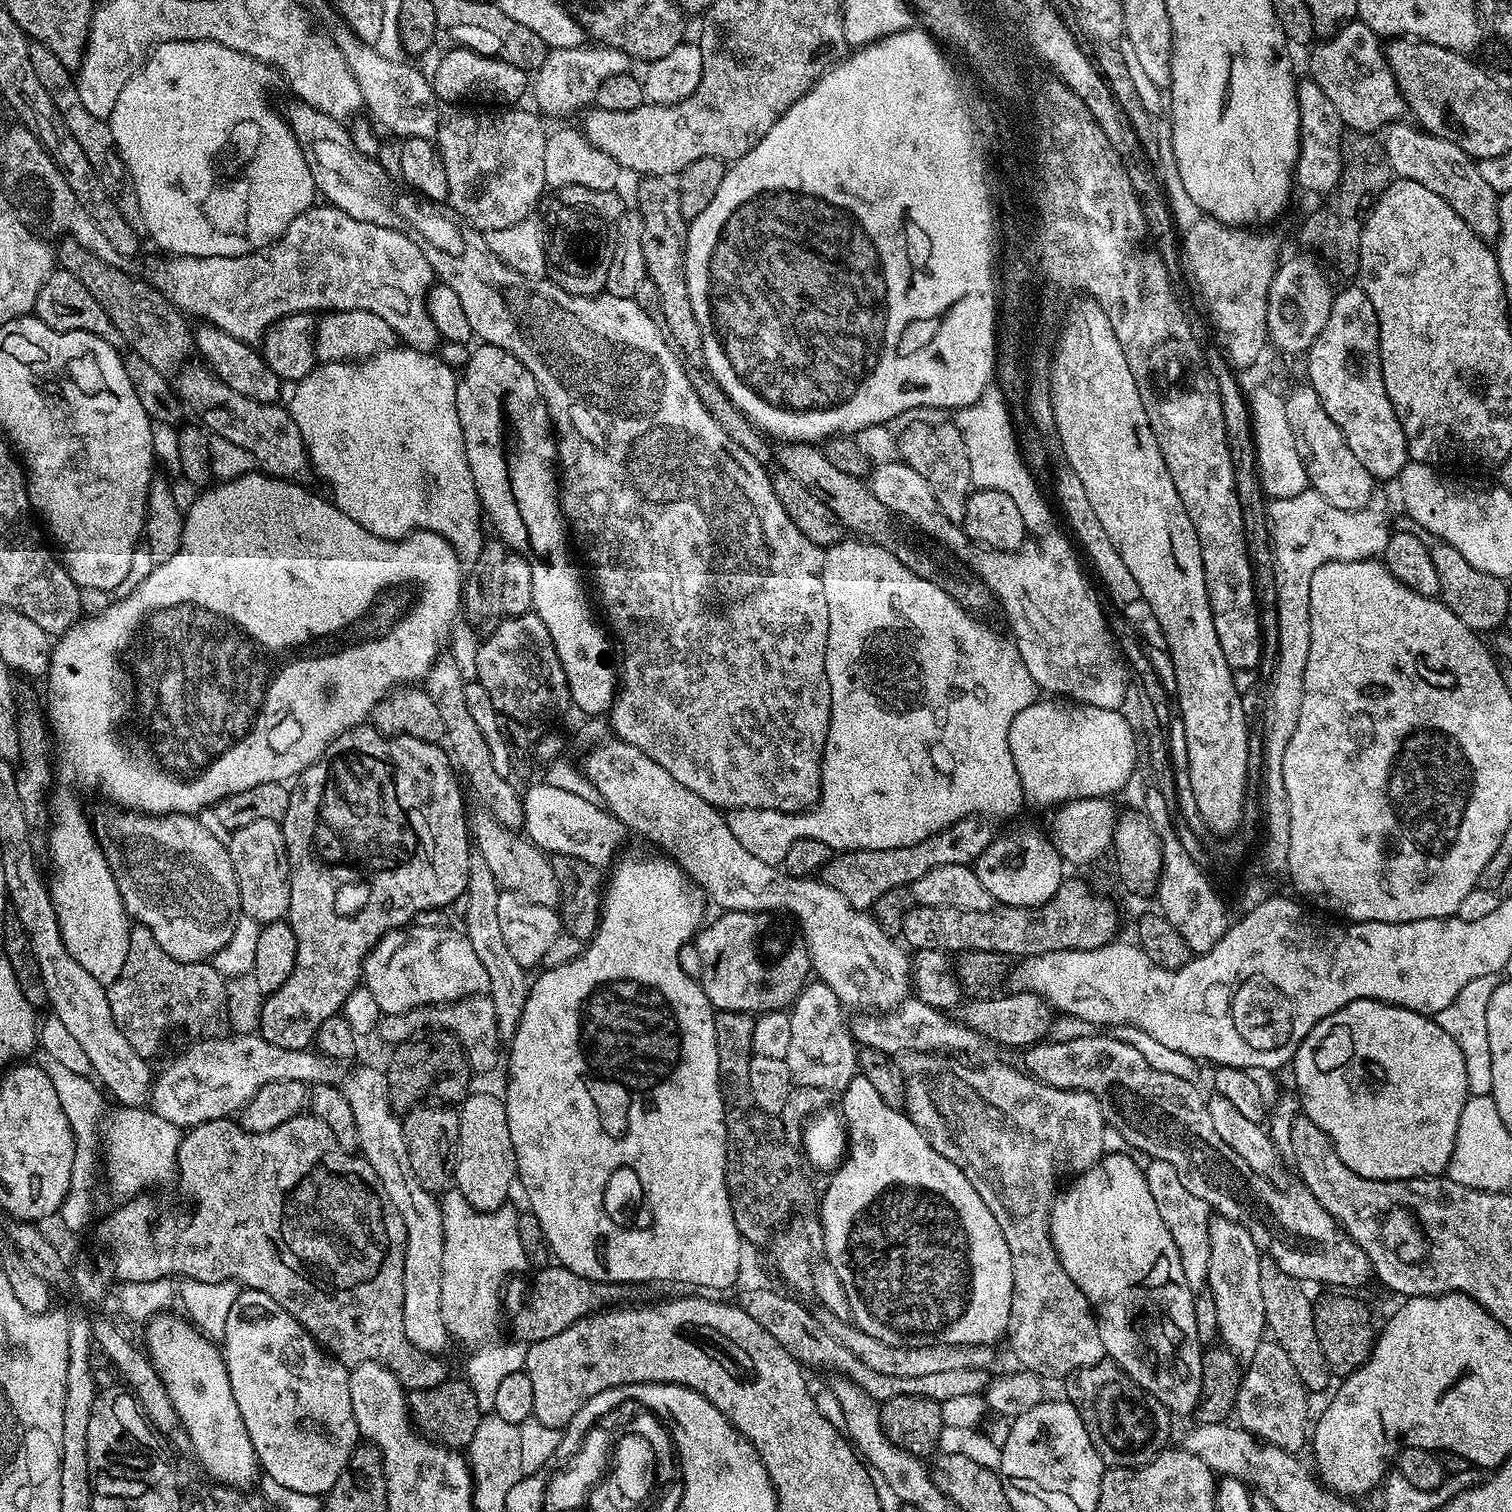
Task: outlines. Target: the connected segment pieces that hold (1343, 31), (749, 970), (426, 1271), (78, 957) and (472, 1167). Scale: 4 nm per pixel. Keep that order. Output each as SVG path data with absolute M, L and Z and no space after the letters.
M1349 22L1319 43L1311 49L1310 79L1326 98L1330 98L1330 102L1334 102L1341 125L1357 132L1376 134L1385 126L1397 123L1403 117L1400 115L1405 115L1406 105L1388 65L1381 37L1370 30L1370 26Z
M721 911L719 915L682 946L680 964L686 974L699 984L713 1009L721 1012L759 1014L787 1009L809 983L812 972L803 932L770 912Z
M356 1066L352 1073L345 1075L342 1087L346 1102L350 1102L350 1111L354 1114L354 1126L358 1126L358 1152L371 1166L374 1174L382 1182L390 1202L402 1214L406 1226L406 1250L404 1251L404 1269L402 1270L402 1326L406 1326L406 1338L418 1350L431 1356L440 1356L450 1345L446 1322L442 1322L442 1250L444 1249L444 1227L442 1226L441 1201L433 1193L426 1191L422 1182L414 1178L414 1166L410 1166L408 1143L404 1137L404 1125L401 1117L393 1108L388 1097L388 1077L378 1070Z
M58 792L50 800L50 827L46 832L48 856L52 859L50 891L54 902L54 914L58 914L62 942L66 950L70 950L70 958L74 958L78 966L94 974L94 978L98 978L100 984L107 986L114 982L118 974L122 974L122 965L126 963L126 950L130 950L130 917L124 909L122 894L118 890L114 874L110 874L110 866L102 854L100 843L96 841L89 813L84 813L84 808L74 793Z
M473 1091L459 1105L460 1145L456 1147L455 1187L464 1195L466 1202L479 1212L493 1212L496 1208L505 1207L508 1191L517 1183L516 1155L514 1142L510 1142L510 1126L506 1118L503 1099L499 1095L491 1096L488 1092Z

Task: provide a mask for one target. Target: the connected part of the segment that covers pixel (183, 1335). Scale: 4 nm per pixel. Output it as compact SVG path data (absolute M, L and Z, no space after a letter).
M161 1314L147 1321L143 1343L149 1360L151 1360L158 1378L166 1388L170 1402L174 1402L174 1410L178 1410L178 1418L186 1430L192 1443L191 1451L196 1452L204 1472L217 1484L225 1484L228 1488L248 1490L261 1475L262 1469L256 1459L256 1451L250 1442L250 1434L246 1434L246 1422L242 1422L242 1414L238 1410L238 1402L234 1402L234 1390L230 1386L230 1374L224 1364L224 1353L213 1341L203 1335L195 1324L187 1319L179 1320L176 1316Z

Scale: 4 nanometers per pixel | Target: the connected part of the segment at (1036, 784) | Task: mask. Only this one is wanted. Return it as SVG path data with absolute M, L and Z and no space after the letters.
M1040 698L1019 712L1014 722L1010 722L1008 741L1025 801L1052 810L1069 800L1108 798L1113 795L1111 792L1118 791L1136 768L1134 728L1129 717L1122 713L1115 708L1095 708L1067 698Z

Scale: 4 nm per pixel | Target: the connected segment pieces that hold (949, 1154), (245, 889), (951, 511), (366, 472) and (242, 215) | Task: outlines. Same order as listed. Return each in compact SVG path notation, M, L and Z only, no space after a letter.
M915 1050L903 1053L899 1057L898 1063L900 1073L904 1076L903 1107L906 1109L906 1115L914 1122L914 1126L918 1126L918 1130L927 1138L930 1146L934 1146L934 1150L938 1150L938 1154L942 1154L942 1158L954 1162L954 1166L958 1166L958 1170L962 1170L962 1174L966 1174L970 1186L974 1186L974 1190L978 1190L978 1198L982 1198L982 1202L986 1202L986 1210L990 1210L990 1214L994 1214L994 1219L997 1220L998 1227L1002 1230L1002 1238L1006 1238L1006 1246L1010 1246L1014 1286L1012 1287L1010 1322L1008 1323L1006 1340L1009 1340L1015 1358L1021 1363L1019 1365L1025 1371L1033 1372L1041 1379L1058 1378L1058 1380L1062 1380L1074 1369L1096 1365L1097 1362L1104 1360L1107 1357L1107 1352L1102 1343L1102 1336L1098 1331L1096 1315L1089 1306L1086 1296L1082 1294L1078 1286L1074 1286L1074 1280L1070 1278L1070 1274L1066 1274L1066 1270L1054 1250L1054 1242L1050 1236L1050 1210L1053 1200L1058 1195L1056 1180L1062 1179L1063 1176L1072 1178L1079 1173L1090 1170L1105 1155L1102 1132L1106 1127L1106 1117L1098 1098L1092 1096L1089 1092L1066 1090L1065 1088L1055 1088L1049 1084L1044 1084L1042 1081L1034 1079L1027 1071L1021 1070L1019 1067L1017 1067L1018 1069L1011 1068L1008 1064L988 1064L985 1068L971 1068L968 1065L971 1063L960 1058L953 1058L948 1054L917 1052Z
M263 819L240 827L232 833L228 853L238 878L241 913L261 925L283 919L288 913L290 886L288 852L281 823Z
M955 423L942 425L908 424L898 436L900 460L910 465L934 490L934 498L947 520L963 521L968 498L974 485L970 478L970 458L966 454L966 442Z
M397 346L380 352L371 360L343 364L320 364L312 369L310 375L299 380L293 387L296 389L292 392L292 401L287 401L286 407L292 413L294 422L302 436L304 448L308 452L311 471L313 473L316 471L332 487L330 499L338 510L342 510L342 514L354 518L354 522L358 522L358 526L362 526L370 534L387 540L402 540L417 530L438 534L442 538L446 538L446 542L450 542L450 546L460 555L460 559L465 565L471 566L485 544L486 534L480 529L480 520L482 521L480 499L476 493L474 478L470 474L470 466L466 462L462 426L458 422L457 379L457 373L455 371L452 373L451 366L443 364L436 354L418 354L415 348Z
M179 40L156 45L148 53L148 59L142 67L130 78L130 82L122 86L107 122L114 134L118 154L122 162L126 162L126 170L130 170L134 190L138 190L138 206L142 206L147 239L152 239L164 251L161 253L174 256L241 256L247 252L256 252L275 242L298 214L317 203L316 183L310 174L310 168L306 166L292 127L281 113L279 116L274 109L268 108L267 102L264 101L268 72L270 73L269 65L261 64L259 60L254 60L238 50L230 50L213 40Z

